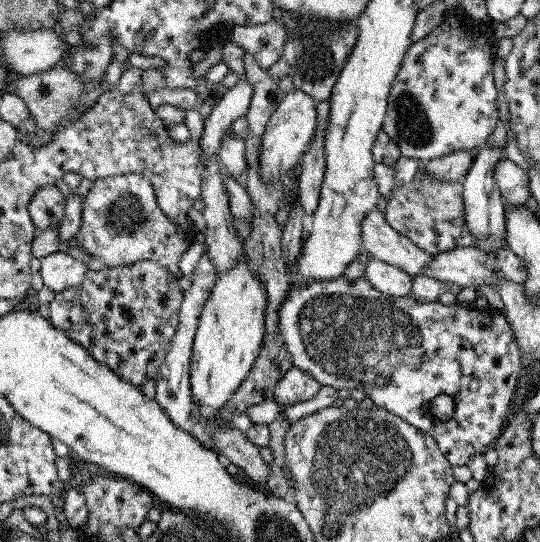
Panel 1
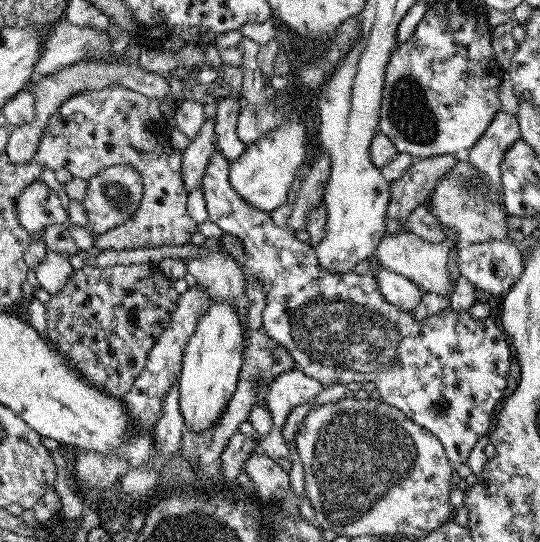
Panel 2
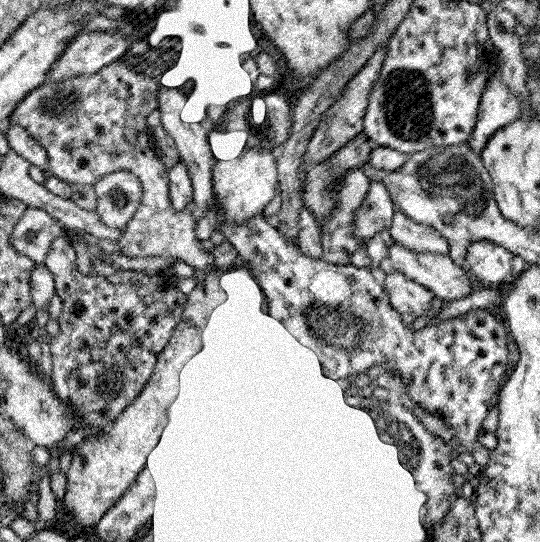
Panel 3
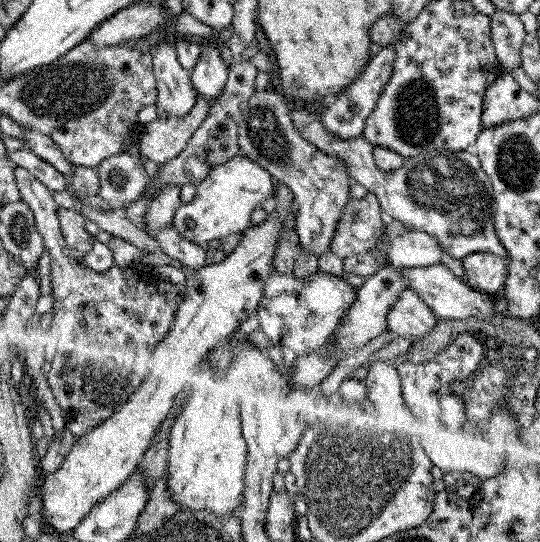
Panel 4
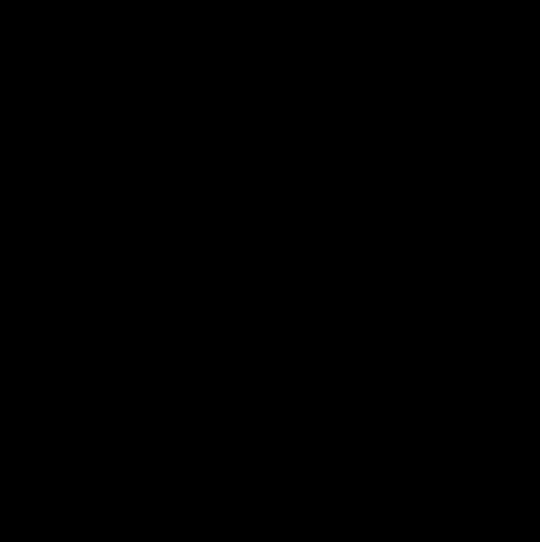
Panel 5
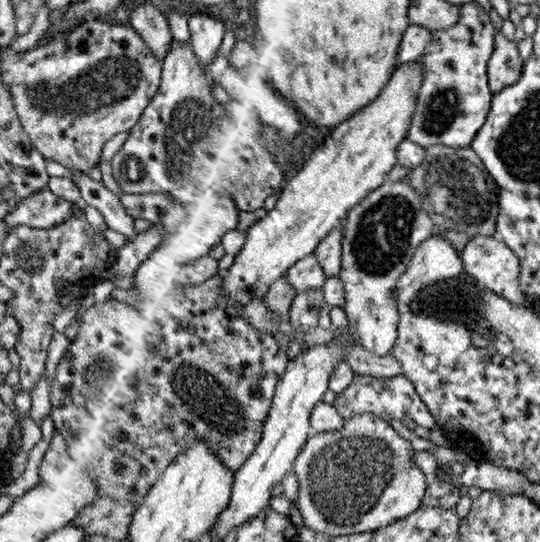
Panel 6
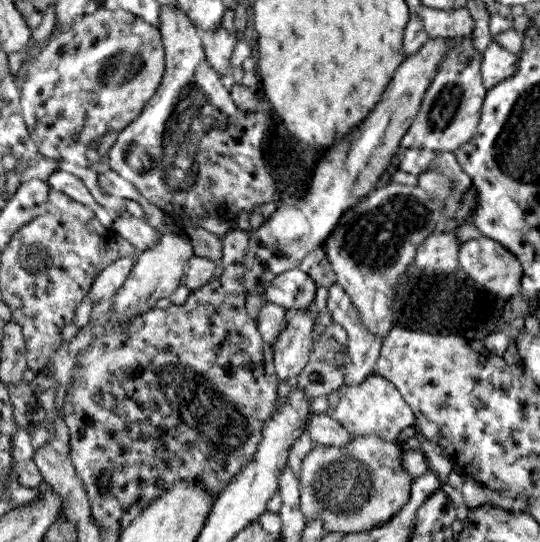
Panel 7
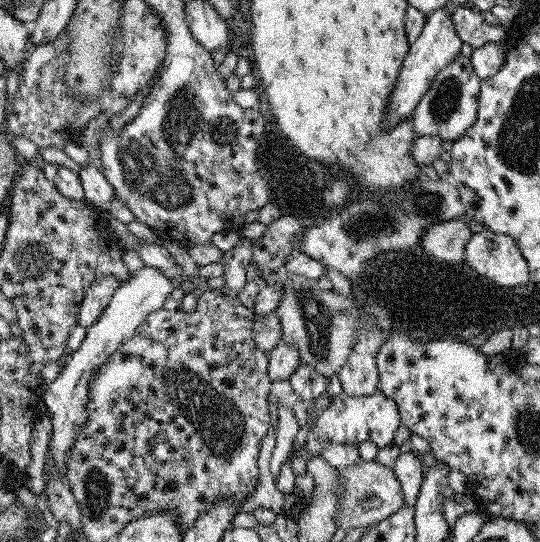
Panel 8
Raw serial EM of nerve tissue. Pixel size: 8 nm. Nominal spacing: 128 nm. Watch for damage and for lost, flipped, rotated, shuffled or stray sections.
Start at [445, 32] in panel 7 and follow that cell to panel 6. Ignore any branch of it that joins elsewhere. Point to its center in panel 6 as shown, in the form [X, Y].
[427, 12]

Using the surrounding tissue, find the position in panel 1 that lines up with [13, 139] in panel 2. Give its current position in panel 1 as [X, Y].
[18, 145]

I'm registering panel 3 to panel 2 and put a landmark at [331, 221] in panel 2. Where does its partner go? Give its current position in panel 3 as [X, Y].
[321, 214]

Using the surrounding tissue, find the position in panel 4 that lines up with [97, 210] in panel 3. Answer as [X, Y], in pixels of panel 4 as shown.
[94, 199]

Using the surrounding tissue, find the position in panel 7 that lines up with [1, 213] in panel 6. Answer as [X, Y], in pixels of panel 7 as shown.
[4, 208]

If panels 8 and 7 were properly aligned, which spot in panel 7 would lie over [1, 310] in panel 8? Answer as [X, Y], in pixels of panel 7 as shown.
[3, 306]

